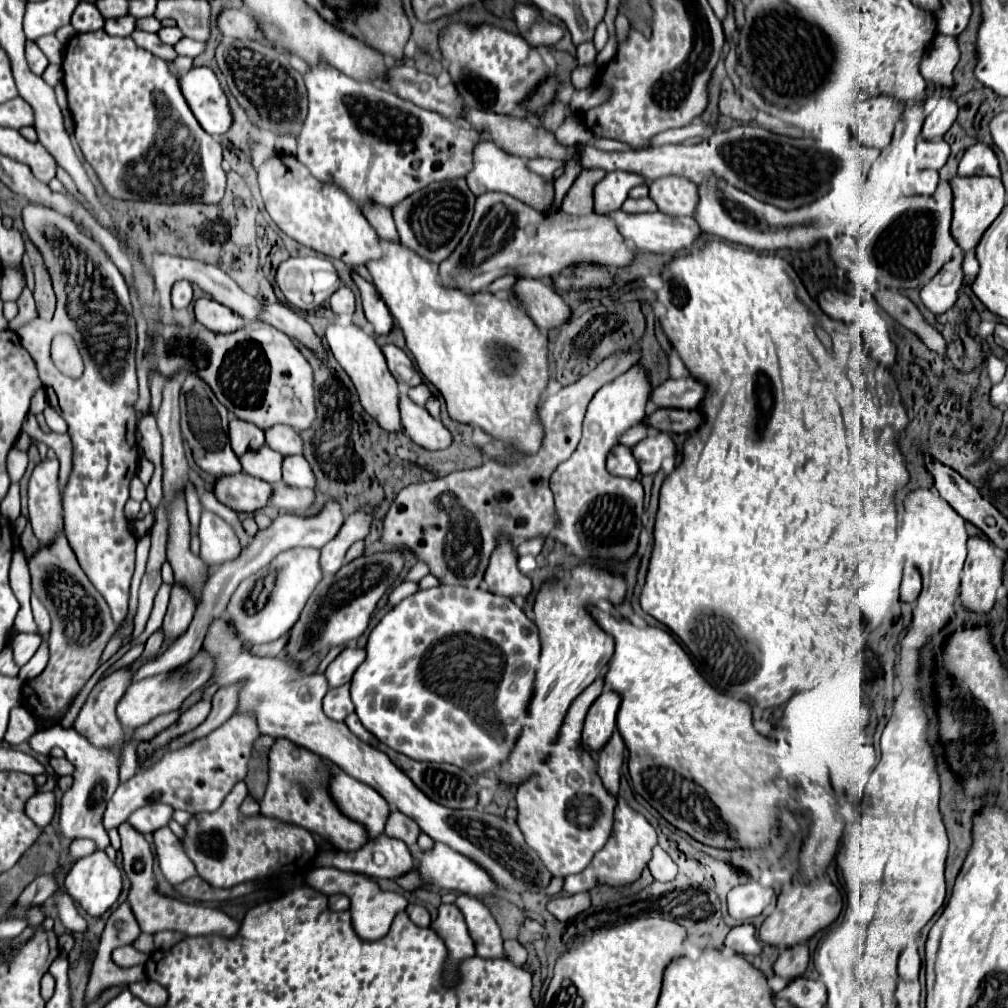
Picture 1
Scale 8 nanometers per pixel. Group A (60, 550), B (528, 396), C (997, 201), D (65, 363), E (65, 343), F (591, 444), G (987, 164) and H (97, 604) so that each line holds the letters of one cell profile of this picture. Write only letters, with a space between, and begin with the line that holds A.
A H
B
C
D E
F
G

